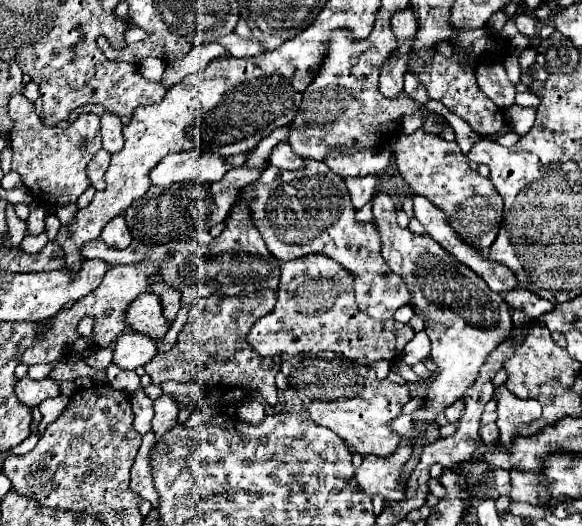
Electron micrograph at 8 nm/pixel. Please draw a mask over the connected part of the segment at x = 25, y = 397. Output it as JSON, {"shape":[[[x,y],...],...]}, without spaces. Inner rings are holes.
{"shape":[[[22,377],[16,383],[16,397],[18,397],[18,401],[24,403],[26,407],[30,407],[30,409],[38,407],[44,399],[58,397],[58,395],[60,395],[58,383],[52,381],[50,377],[40,379],[40,381],[34,381],[30,377]]]}

